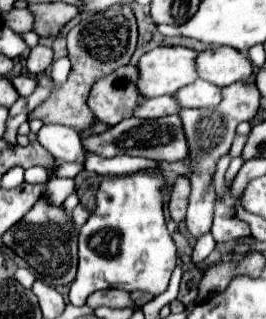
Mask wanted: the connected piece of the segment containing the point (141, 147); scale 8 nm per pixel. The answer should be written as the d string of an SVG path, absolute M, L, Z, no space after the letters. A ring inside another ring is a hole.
M164 116L160 120L126 118L102 134L82 138L82 148L84 148L84 152L102 154L104 158L112 158L118 154L140 156L140 158L148 158L148 160L156 160L156 162L160 162L160 160L176 162L176 160L188 158L188 144L184 140L184 130L182 130L178 116Z

